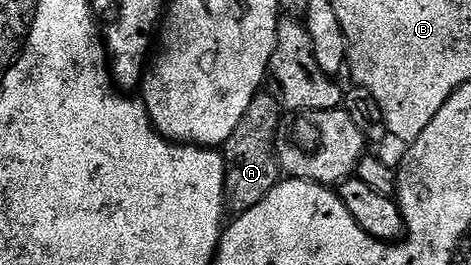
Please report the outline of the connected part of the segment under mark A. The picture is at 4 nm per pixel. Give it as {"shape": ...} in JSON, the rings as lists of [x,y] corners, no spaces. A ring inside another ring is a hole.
{"shape":[[[268,92],[256,94],[251,108],[243,112],[243,120],[235,127],[235,132],[225,141],[223,157],[225,159],[225,204],[234,215],[255,208],[259,200],[277,187],[282,177],[281,168],[277,165],[275,143],[282,125],[283,107],[276,97]]]}

